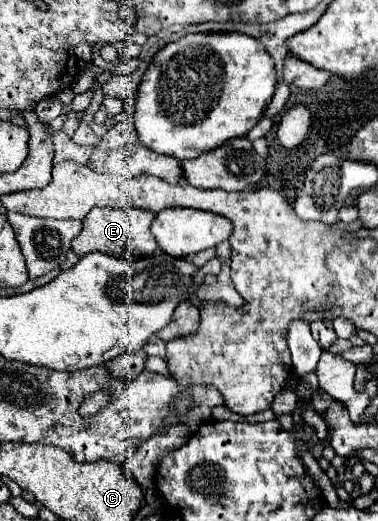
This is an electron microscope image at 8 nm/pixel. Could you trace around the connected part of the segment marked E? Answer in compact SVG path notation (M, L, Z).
M92 208L92 212L84 218L84 228L76 240L72 240L72 250L76 256L84 256L88 252L106 252L130 260L138 260L140 256L152 256L158 248L150 224L154 220L154 214L148 210L114 210L114 208Z

